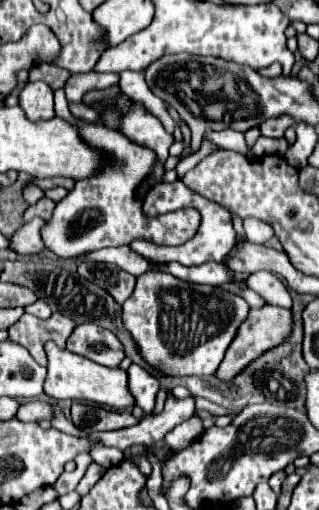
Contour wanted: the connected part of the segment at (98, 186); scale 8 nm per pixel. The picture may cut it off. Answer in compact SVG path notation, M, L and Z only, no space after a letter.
M77 123L81 127L81 137L91 145L103 151L113 151L119 159L125 161L123 169L107 167L91 179L81 179L75 183L73 191L61 199L53 211L51 221L43 227L41 235L49 251L59 257L71 259L81 253L97 251L103 247L117 247L127 245L133 239L149 239L153 243L163 245L181 245L191 239L199 227L199 213L195 209L179 209L159 219L147 219L141 213L141 201L135 197L135 189L139 181L149 173L155 161L155 153L147 147L141 147L129 141L125 135L105 127L105 125L91 125L91 123Z

